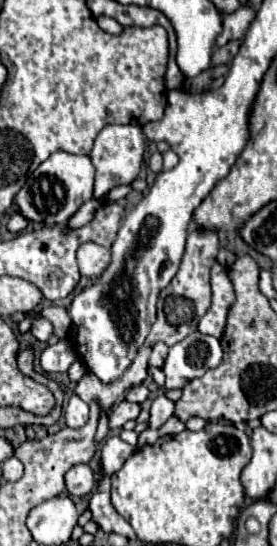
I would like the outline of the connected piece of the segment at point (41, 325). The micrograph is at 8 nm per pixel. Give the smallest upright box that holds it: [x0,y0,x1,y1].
[28,313,54,343]

